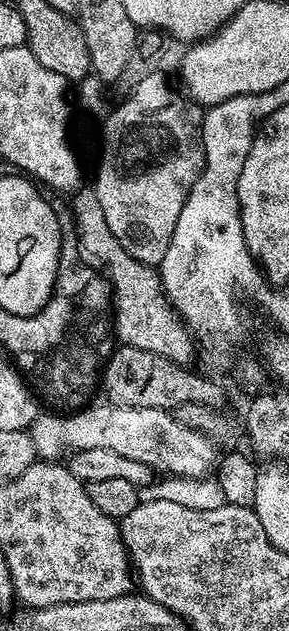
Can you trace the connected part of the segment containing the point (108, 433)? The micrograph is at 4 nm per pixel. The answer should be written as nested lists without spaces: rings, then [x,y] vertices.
[[[89,405],[69,414],[38,414],[31,426],[37,459],[61,461],[74,451],[102,447],[115,449],[119,457],[131,457],[131,461],[143,461],[143,465],[165,477],[204,479],[214,474],[219,463],[218,444],[203,437],[203,433],[179,425],[179,421],[166,408],[93,406]]]

